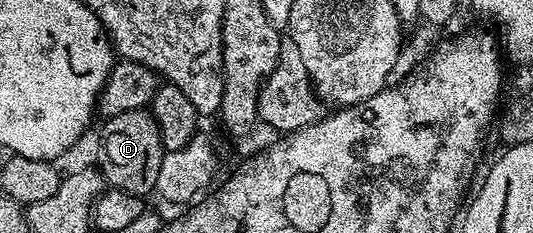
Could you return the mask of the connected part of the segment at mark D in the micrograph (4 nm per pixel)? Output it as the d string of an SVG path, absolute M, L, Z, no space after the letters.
M141 109L118 113L114 117L104 119L102 125L104 125L104 128L100 131L100 164L98 164L98 170L104 176L105 184L109 188L116 188L139 197L146 196L147 191L149 193L155 192L158 169L162 169L162 157L165 150L162 145L160 130L151 110Z

